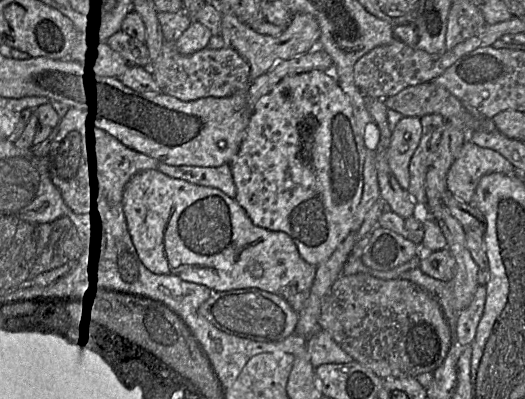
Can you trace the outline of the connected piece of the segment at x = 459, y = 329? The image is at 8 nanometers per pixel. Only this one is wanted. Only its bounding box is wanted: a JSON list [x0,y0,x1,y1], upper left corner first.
[455,286,486,346]

